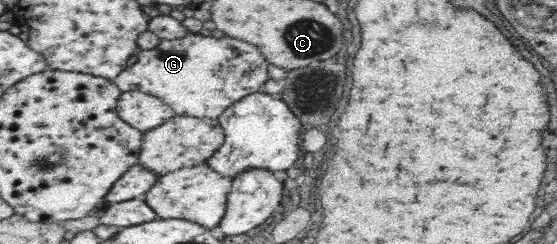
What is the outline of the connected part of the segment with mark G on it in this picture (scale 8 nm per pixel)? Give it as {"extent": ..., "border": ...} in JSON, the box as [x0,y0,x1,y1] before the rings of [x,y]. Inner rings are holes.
{"extent":[113,33,267,118],"border":[[[189,33],[175,41],[161,40],[155,49],[140,50],[137,63],[123,69],[113,84],[121,92],[139,90],[169,104],[175,115],[218,118],[232,103],[259,92],[267,79],[267,64],[261,50],[232,37],[216,39]]]}

